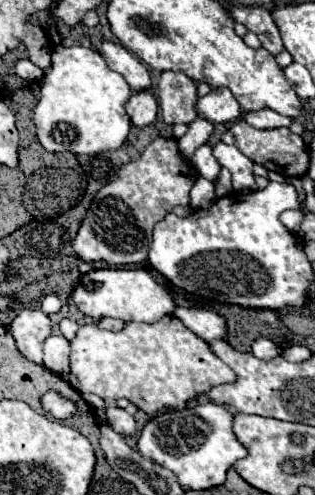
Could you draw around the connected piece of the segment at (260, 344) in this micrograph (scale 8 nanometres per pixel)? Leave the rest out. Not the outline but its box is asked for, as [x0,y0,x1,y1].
[253,338,279,360]

